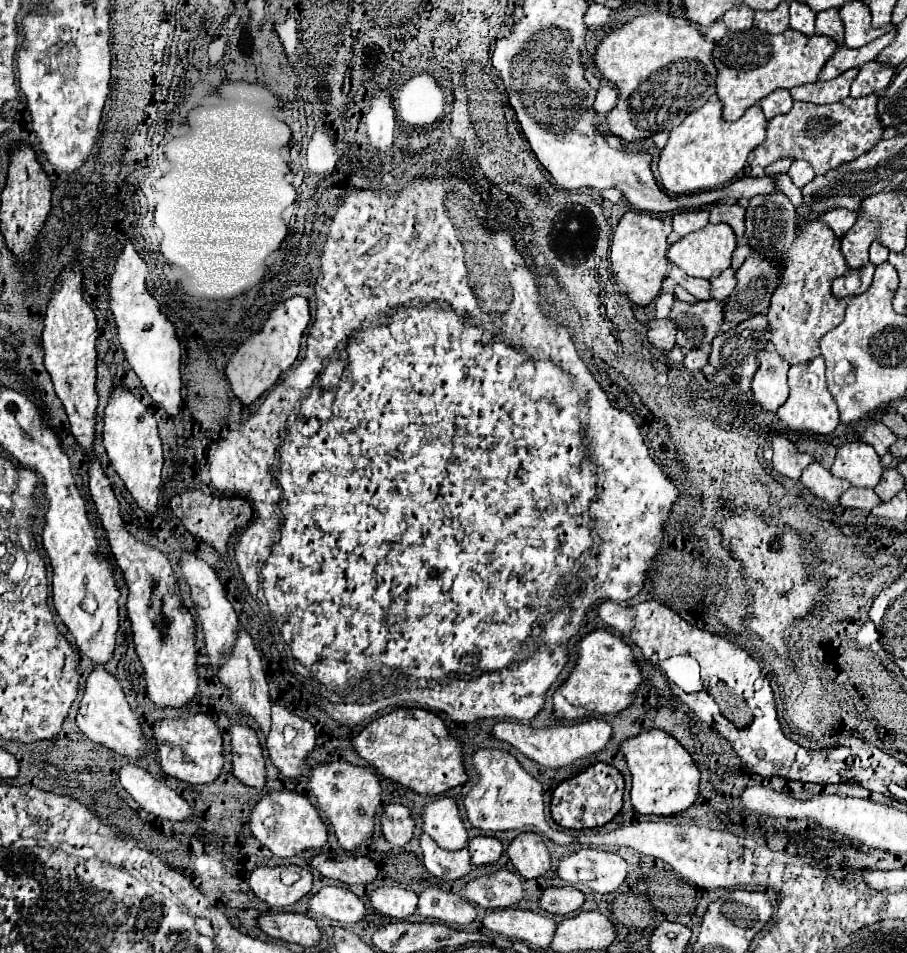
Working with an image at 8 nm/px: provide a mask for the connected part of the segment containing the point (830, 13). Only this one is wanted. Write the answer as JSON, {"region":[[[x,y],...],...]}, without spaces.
{"region":[[[838,8],[824,10],[816,14],[816,34],[824,34],[834,38],[838,44],[844,42],[844,28],[838,18]]]}

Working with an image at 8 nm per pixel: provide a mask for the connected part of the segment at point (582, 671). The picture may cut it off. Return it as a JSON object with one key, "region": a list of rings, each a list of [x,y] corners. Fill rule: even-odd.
{"region":[[[592,630],[576,644],[576,666],[568,678],[556,688],[554,716],[564,720],[586,718],[590,714],[616,714],[630,706],[632,694],[642,682],[640,666],[632,662],[632,650],[622,640],[608,630]]]}

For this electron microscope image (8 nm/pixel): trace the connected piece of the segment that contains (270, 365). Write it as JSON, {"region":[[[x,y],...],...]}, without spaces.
{"region":[[[294,296],[280,304],[272,314],[270,320],[264,324],[264,328],[248,338],[236,354],[228,360],[226,364],[226,376],[230,380],[230,386],[236,394],[236,398],[244,404],[250,406],[254,400],[258,400],[272,384],[278,382],[284,370],[288,370],[300,354],[300,344],[302,344],[302,332],[310,324],[310,304],[304,296]]]}

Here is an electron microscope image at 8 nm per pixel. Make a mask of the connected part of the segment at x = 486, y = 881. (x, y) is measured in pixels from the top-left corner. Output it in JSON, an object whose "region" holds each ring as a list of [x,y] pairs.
{"region":[[[498,870],[488,876],[480,876],[470,880],[464,886],[464,896],[470,904],[482,908],[508,908],[522,900],[522,882],[510,870]]]}

